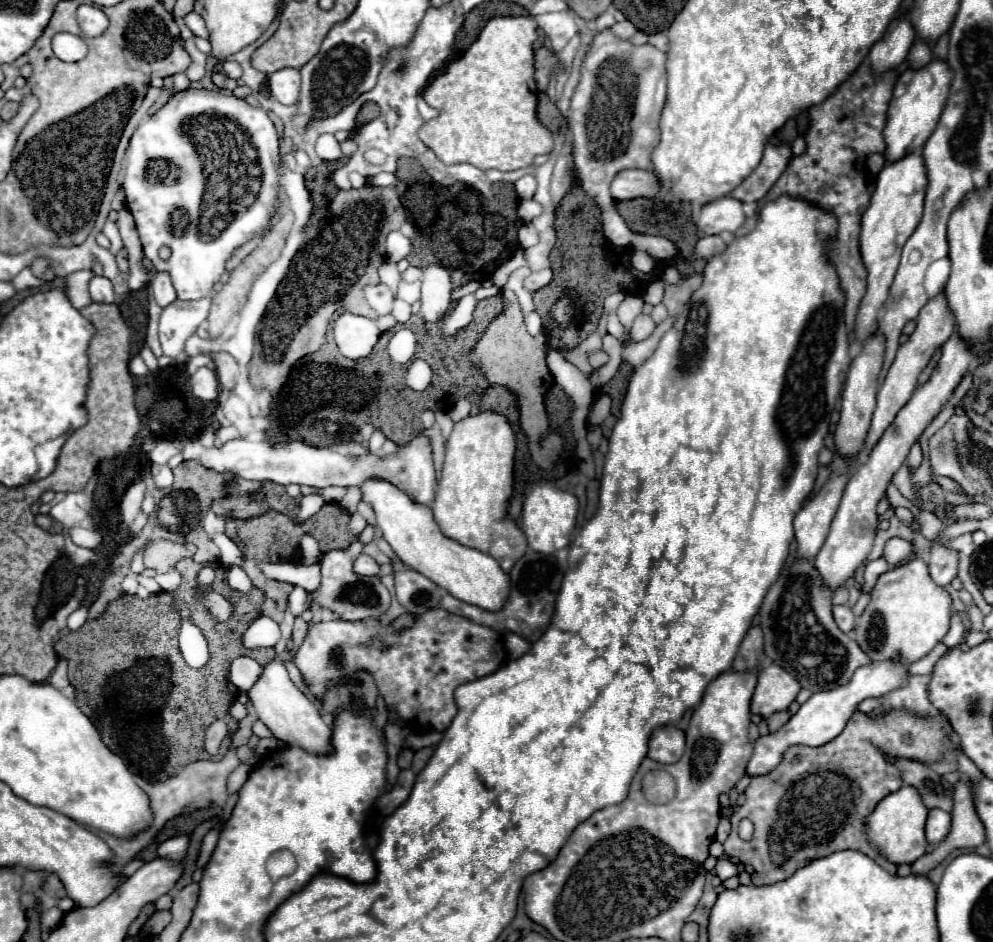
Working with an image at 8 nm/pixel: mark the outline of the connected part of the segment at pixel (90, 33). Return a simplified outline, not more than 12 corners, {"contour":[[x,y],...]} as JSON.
{"contour":[[81,5],[77,21],[85,37],[99,37],[109,27],[99,7]]}

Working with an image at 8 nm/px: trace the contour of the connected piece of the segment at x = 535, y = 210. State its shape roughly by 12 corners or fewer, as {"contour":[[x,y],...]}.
{"contour":[[533,199],[521,201],[517,209],[525,223],[541,215],[543,207]]}

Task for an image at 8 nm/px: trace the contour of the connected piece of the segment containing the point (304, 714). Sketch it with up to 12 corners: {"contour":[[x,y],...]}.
{"contour":[[283,663],[249,689],[253,711],[277,739],[333,753],[333,729],[293,685]]}

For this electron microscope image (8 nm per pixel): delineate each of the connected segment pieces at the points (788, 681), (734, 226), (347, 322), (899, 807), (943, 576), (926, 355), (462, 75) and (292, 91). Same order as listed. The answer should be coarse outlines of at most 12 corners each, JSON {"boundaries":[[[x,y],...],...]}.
{"boundaries":[[[771,663],[759,673],[751,713],[785,711],[799,683]],[[733,197],[701,207],[695,223],[705,235],[735,233],[745,223]],[[367,317],[337,319],[337,347],[349,359],[367,357],[381,331]],[[911,787],[881,799],[863,827],[889,863],[927,853],[927,813]],[[933,545],[929,575],[947,587],[957,575],[957,553]],[[945,295],[921,309],[917,329],[877,393],[863,455],[911,399],[919,373],[955,331]],[[495,17],[425,89],[445,165],[551,153],[533,17]],[[293,67],[269,77],[271,95],[283,105],[297,103],[301,75]]]}

